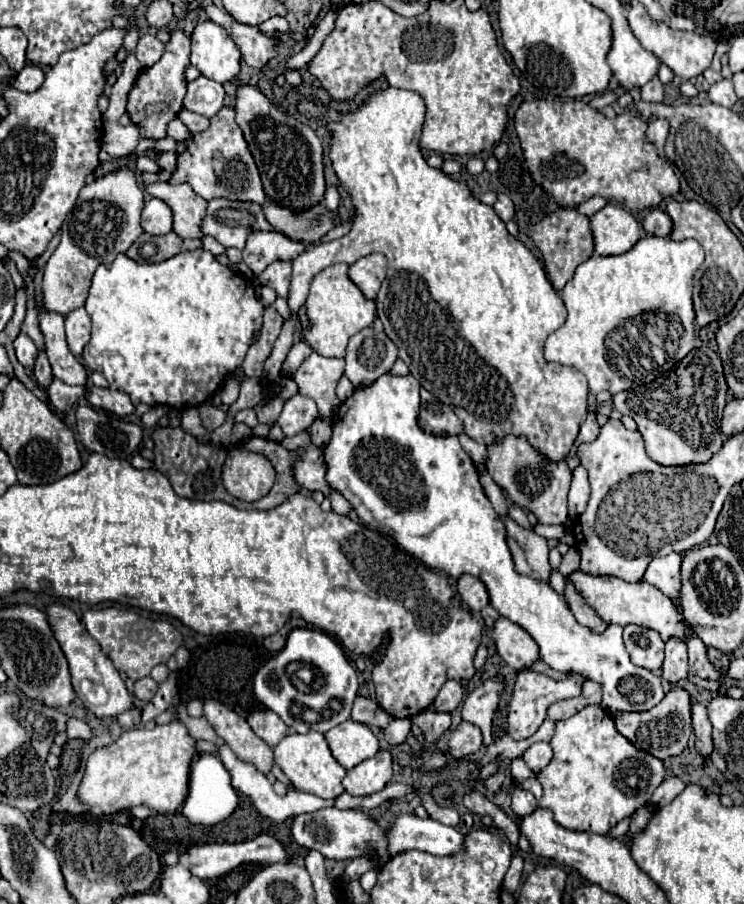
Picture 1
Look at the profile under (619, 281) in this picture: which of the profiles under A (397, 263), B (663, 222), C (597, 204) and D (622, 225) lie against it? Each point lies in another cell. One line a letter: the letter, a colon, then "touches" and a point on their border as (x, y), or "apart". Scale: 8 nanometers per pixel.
A: touches (562, 363)
B: touches (657, 236)
C: apart
D: touches (620, 253)

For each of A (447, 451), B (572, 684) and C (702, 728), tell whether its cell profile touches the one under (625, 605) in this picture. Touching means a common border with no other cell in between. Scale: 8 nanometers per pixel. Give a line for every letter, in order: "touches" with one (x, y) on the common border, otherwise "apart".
A: touches (616, 624)
B: apart
C: apart

